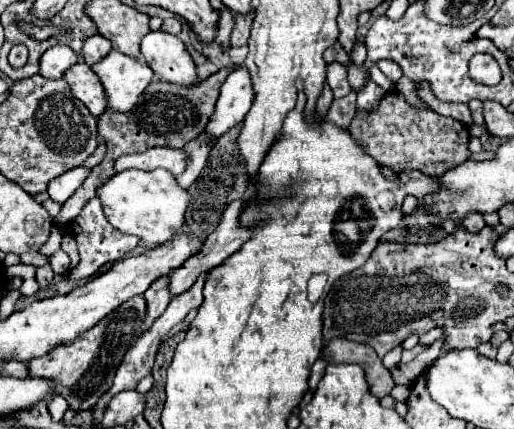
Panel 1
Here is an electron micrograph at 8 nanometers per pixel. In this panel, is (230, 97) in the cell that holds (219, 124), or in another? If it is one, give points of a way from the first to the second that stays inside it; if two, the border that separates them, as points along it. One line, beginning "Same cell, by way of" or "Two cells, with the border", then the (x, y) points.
Same cell, by way of (223, 115)

